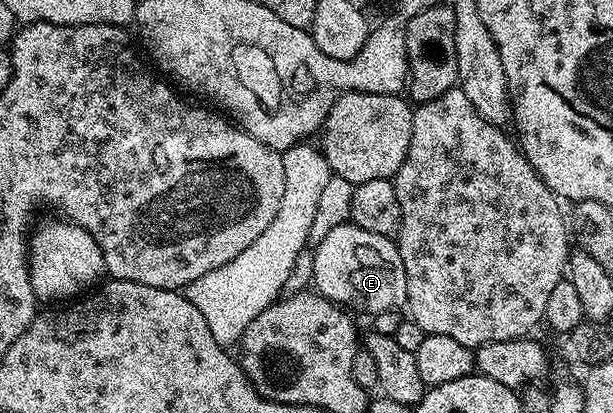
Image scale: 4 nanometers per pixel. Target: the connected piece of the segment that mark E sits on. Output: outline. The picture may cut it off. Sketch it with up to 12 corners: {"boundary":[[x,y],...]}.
{"boundary":[[348,223],[314,248],[320,297],[366,315],[406,306],[391,237]]}

